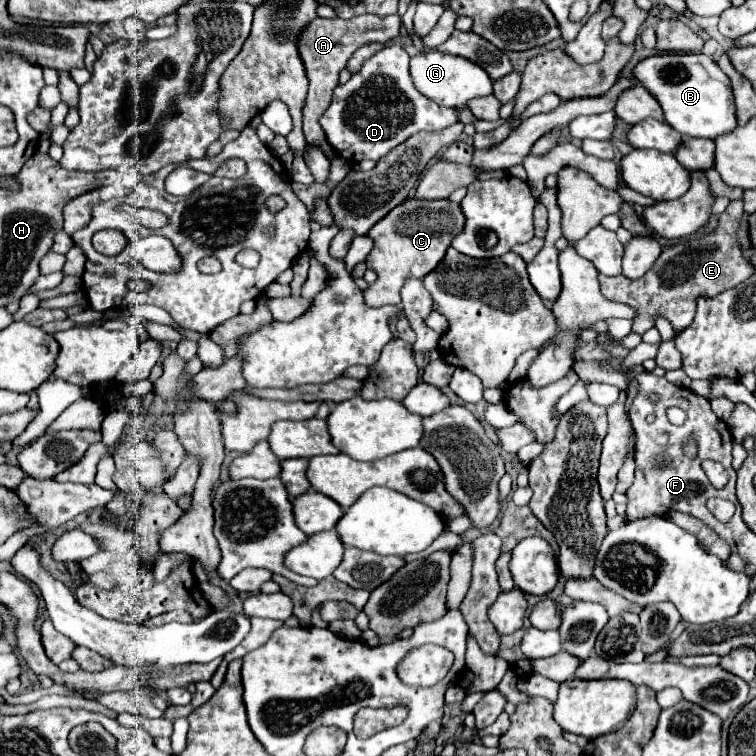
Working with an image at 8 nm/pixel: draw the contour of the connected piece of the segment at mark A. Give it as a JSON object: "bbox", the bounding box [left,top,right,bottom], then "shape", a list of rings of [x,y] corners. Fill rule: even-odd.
{"bbox":[299,15,401,159],"shape":[[[359,15],[353,19],[321,19],[317,17],[307,31],[303,31],[299,39],[299,53],[303,55],[303,63],[307,67],[307,77],[309,77],[309,95],[307,103],[303,107],[303,133],[309,145],[319,147],[327,159],[333,159],[337,153],[333,147],[327,143],[323,129],[319,127],[319,115],[325,113],[325,109],[331,103],[331,93],[339,83],[339,71],[345,67],[345,63],[351,59],[351,55],[369,43],[387,43],[393,37],[399,35],[401,29],[401,17],[399,15],[387,15],[387,17],[377,17],[377,15]]]}

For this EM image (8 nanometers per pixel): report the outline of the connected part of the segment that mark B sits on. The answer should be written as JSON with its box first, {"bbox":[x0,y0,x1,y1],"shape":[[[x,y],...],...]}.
{"bbox":[633,53,737,139],"shape":[[[665,53],[643,59],[633,69],[635,79],[647,87],[663,107],[665,121],[685,137],[715,139],[737,127],[735,101],[729,77],[703,53]]]}

